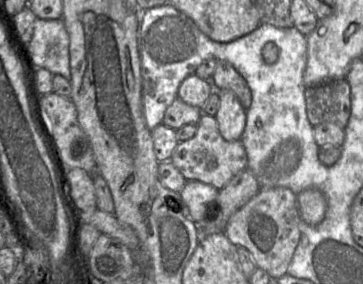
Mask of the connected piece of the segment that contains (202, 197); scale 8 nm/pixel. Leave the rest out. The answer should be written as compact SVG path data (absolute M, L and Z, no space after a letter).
M186 181L179 193L182 204L187 210L187 216L193 222L216 218L214 213L217 215L217 212L212 208L209 218L209 206L215 205L218 189L201 181Z

